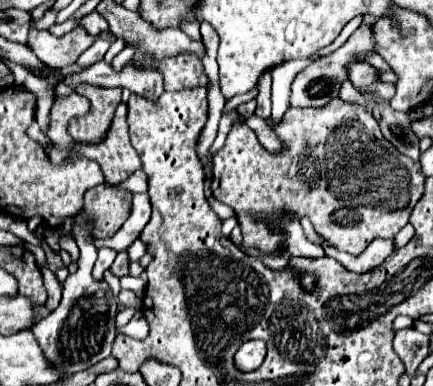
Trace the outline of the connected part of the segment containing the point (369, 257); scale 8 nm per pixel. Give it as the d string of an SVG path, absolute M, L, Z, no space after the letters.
M376 238L372 244L368 244L368 248L360 256L340 252L326 242L322 242L322 246L326 250L326 256L338 260L344 268L348 268L352 272L358 272L358 274L376 268L386 256L390 256L394 252L394 240L390 240L390 238Z

